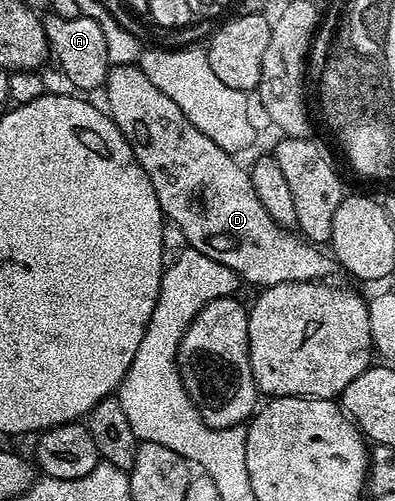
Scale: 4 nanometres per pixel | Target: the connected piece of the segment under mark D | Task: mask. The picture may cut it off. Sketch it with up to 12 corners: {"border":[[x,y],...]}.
{"border":[[136,64],[102,95],[187,247],[245,285],[324,282],[249,169]]}

